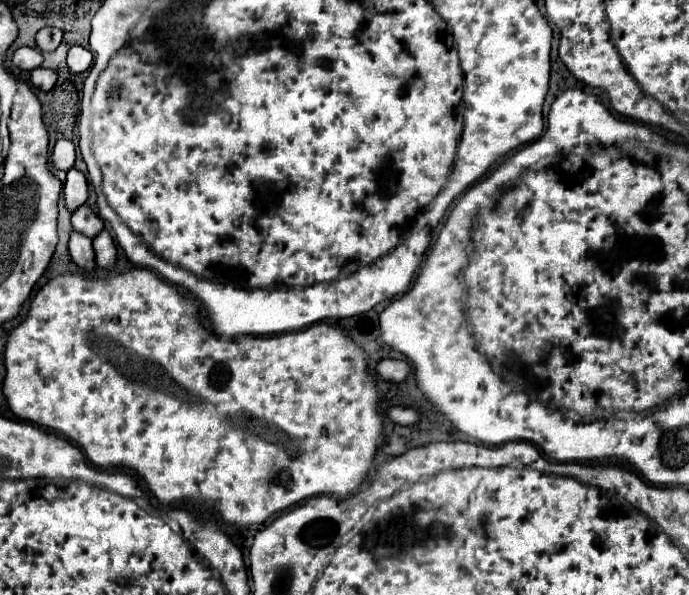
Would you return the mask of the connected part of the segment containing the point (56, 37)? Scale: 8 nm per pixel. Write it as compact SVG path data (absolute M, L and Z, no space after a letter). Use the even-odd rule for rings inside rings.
M44 27L36 35L36 45L40 51L54 51L62 43L62 31L56 27Z

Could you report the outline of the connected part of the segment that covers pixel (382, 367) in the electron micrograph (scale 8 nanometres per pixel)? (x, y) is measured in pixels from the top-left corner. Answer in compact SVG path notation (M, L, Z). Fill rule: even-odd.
M384 359L384 361L378 363L376 371L378 371L378 375L380 375L382 379L388 379L388 381L396 381L396 383L400 383L400 381L404 381L404 379L408 377L408 373L410 373L410 365L408 365L406 361Z

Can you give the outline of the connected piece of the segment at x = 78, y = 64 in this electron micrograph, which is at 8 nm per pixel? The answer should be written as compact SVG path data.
M74 45L68 51L68 69L72 73L84 73L92 65L92 53L86 47Z

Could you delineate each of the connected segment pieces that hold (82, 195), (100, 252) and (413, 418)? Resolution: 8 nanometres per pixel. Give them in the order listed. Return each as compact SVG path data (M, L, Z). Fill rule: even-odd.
M74 167L68 171L66 185L64 185L64 197L68 203L68 211L74 211L76 207L84 205L88 199L88 179Z
M106 229L100 231L100 233L92 239L92 243L94 243L94 253L96 253L96 263L98 263L98 267L102 267L102 269L112 267L114 261L116 261L116 243L114 243L114 239L110 237L110 233L108 233Z
M392 407L388 411L388 417L398 425L416 425L418 423L418 413L406 407Z

